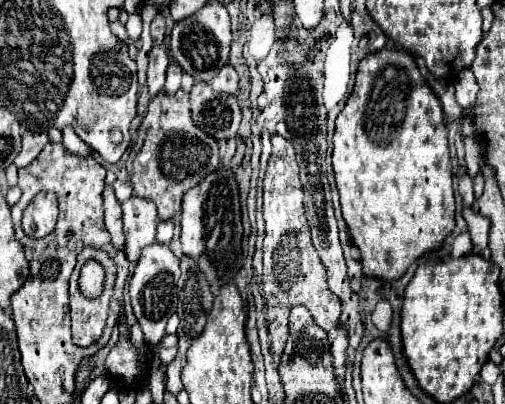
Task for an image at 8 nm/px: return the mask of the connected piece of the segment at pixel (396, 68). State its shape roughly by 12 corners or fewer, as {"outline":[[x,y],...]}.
{"outline":[[408,52],[358,64],[332,166],[364,276],[454,230],[444,112]]}

